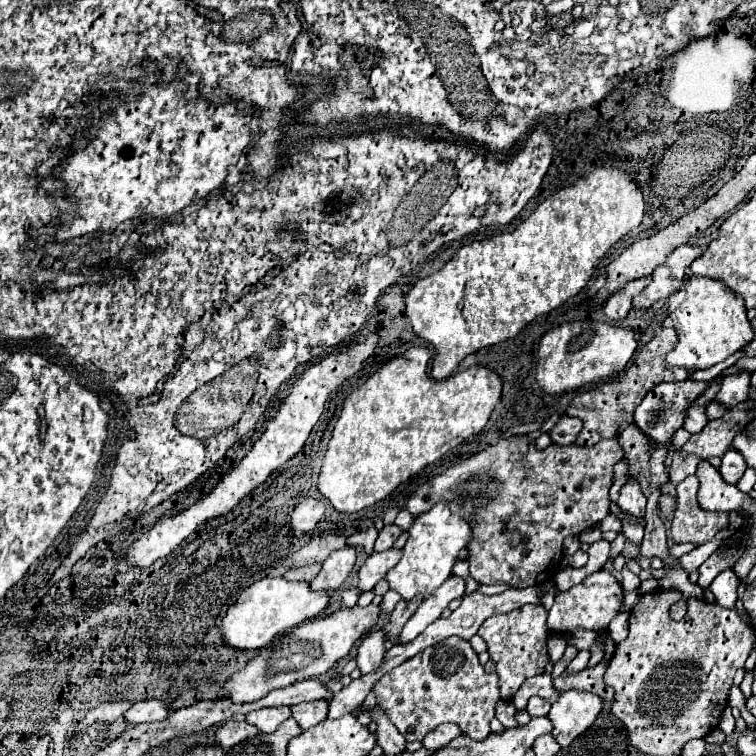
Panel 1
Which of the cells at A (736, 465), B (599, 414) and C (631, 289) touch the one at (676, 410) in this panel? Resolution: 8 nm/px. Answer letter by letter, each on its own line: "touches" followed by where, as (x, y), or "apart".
A: apart
B: touches (649, 390)
C: apart

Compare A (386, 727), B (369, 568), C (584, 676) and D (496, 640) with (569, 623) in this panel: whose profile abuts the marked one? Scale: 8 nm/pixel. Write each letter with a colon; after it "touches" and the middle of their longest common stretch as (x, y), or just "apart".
A: apart
B: apart
C: apart
D: touches (546, 621)

